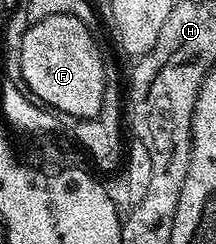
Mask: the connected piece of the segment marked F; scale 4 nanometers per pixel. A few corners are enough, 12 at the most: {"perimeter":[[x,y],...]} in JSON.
{"perimeter":[[74,16],[24,34],[35,101],[87,120],[104,102],[104,53]]}

